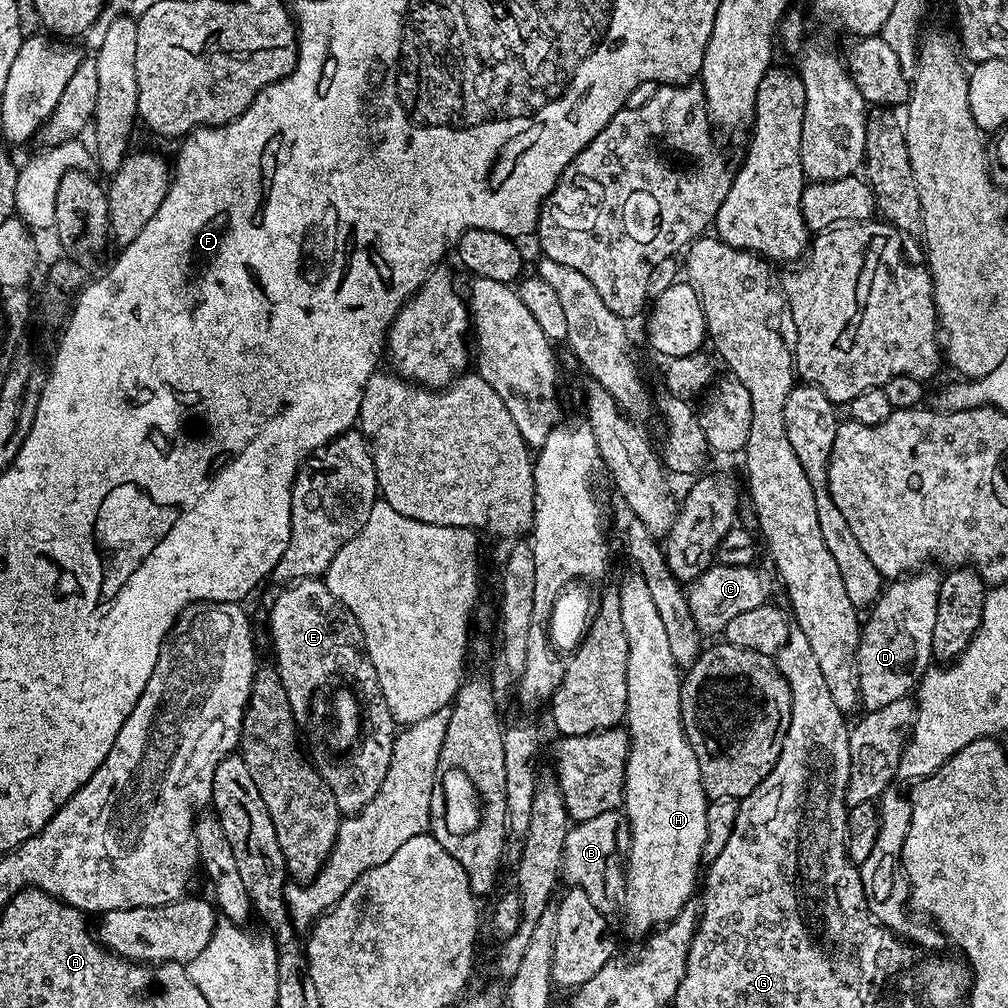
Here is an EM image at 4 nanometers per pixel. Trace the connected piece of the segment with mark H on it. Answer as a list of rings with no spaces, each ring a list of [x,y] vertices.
[[[632,570],[632,573],[629,574],[628,577],[625,578],[624,581],[618,585],[618,591],[620,593],[620,609],[622,610],[622,630],[626,630],[626,642],[628,643],[628,661],[626,662],[626,694],[628,695],[628,710],[626,713],[626,731],[628,733],[628,761],[626,762],[626,774],[624,775],[624,803],[622,805],[622,811],[627,819],[628,822],[628,836],[630,839],[627,841],[628,844],[628,869],[623,869],[622,872],[622,880],[624,876],[624,900],[622,896],[622,908],[624,904],[624,932],[628,936],[640,936],[639,938],[647,937],[649,934],[656,931],[657,928],[668,924],[677,916],[682,909],[684,909],[684,905],[689,903],[693,899],[694,893],[697,891],[698,888],[698,877],[701,875],[702,872],[702,865],[700,863],[700,859],[702,858],[702,842],[706,842],[706,810],[709,806],[709,798],[707,794],[704,793],[704,787],[702,786],[702,778],[700,777],[700,767],[698,766],[698,758],[694,758],[694,750],[690,746],[690,742],[687,738],[684,737],[684,727],[682,726],[682,722],[680,721],[680,681],[682,679],[682,672],[681,669],[676,667],[676,663],[674,662],[674,656],[670,654],[670,641],[667,639],[666,635],[666,628],[662,623],[662,618],[658,615],[658,610],[654,607],[654,598],[650,598],[650,589],[646,586],[646,578],[640,573],[638,570]]]

